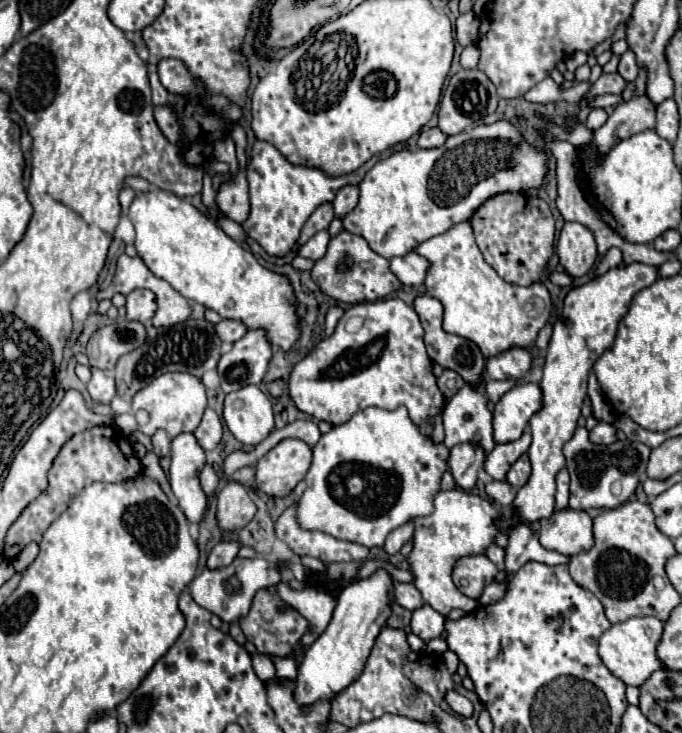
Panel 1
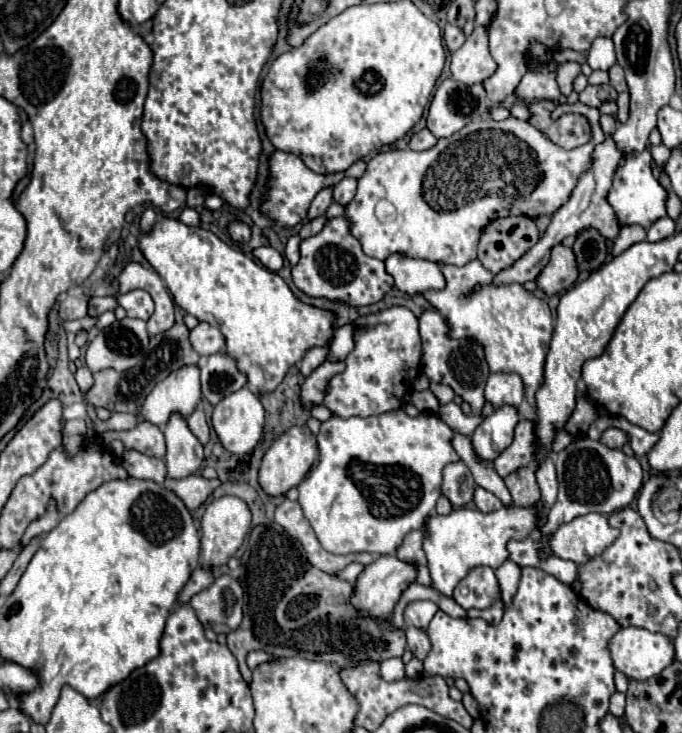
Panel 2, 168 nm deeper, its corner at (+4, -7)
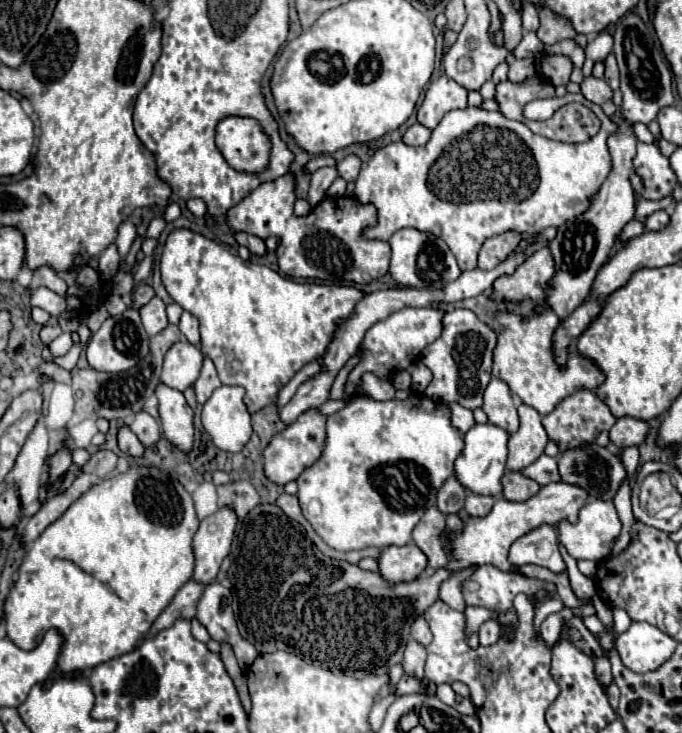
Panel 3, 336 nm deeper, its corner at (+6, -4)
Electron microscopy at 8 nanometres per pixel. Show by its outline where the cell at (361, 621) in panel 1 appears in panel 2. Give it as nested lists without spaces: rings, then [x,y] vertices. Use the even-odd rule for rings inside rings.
[[[381,555],[371,565],[367,565],[363,569],[363,573],[359,575],[359,579],[355,583],[355,595],[351,597],[351,603],[363,615],[387,619],[391,615],[393,607],[397,605],[401,593],[415,581],[415,577],[417,577],[417,567],[413,563],[401,561],[397,555]]]

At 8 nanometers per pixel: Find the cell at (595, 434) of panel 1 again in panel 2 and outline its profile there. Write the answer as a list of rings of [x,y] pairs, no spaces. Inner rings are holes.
[[[607,429],[601,437],[601,443],[611,449],[621,449],[627,443],[627,433],[619,431],[619,429]]]

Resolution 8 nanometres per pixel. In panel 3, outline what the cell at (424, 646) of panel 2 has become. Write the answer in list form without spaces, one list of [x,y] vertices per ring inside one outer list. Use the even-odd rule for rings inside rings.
[[[409,640],[407,648],[405,648],[405,658],[403,658],[403,666],[405,666],[405,674],[411,674],[415,678],[423,678],[423,666],[425,666],[425,646],[419,644],[417,640]]]

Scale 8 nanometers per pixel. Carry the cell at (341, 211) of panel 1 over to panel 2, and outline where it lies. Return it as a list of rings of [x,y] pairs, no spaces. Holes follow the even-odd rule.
[[[341,179],[335,187],[333,187],[333,199],[341,205],[347,205],[353,197],[355,197],[355,189],[357,189],[357,179]]]

